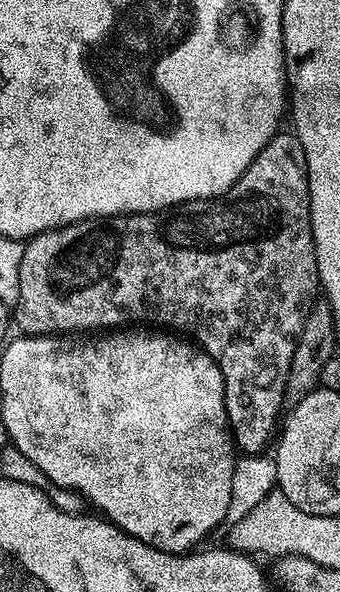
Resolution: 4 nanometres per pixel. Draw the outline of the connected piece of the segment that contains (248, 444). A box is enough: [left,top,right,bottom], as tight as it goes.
[16,131,320,455]

